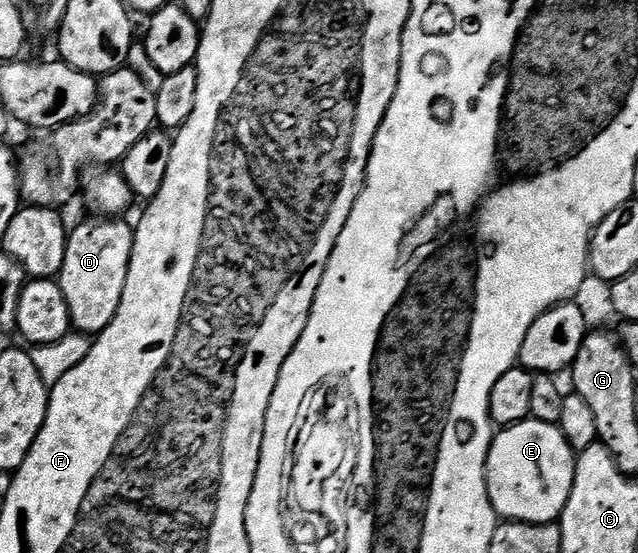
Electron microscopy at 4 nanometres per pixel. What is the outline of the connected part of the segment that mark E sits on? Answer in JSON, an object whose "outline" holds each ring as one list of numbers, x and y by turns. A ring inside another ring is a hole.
{"outline":[[530,418,519,424,508,424,496,431,487,455,487,493,496,516,504,521,516,520,530,524,554,524,562,516,573,490,577,453,569,446,558,424]]}

